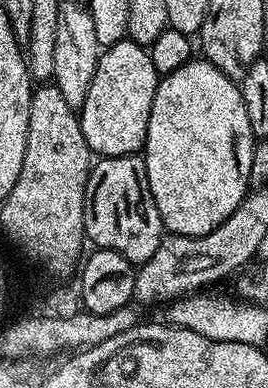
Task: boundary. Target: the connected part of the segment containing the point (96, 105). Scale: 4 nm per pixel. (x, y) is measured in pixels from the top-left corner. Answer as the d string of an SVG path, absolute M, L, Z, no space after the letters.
M124 39L100 52L88 94L78 110L81 131L92 154L129 157L146 146L149 111L153 111L153 95L157 95L160 80L161 75L153 67L150 52L135 41Z

